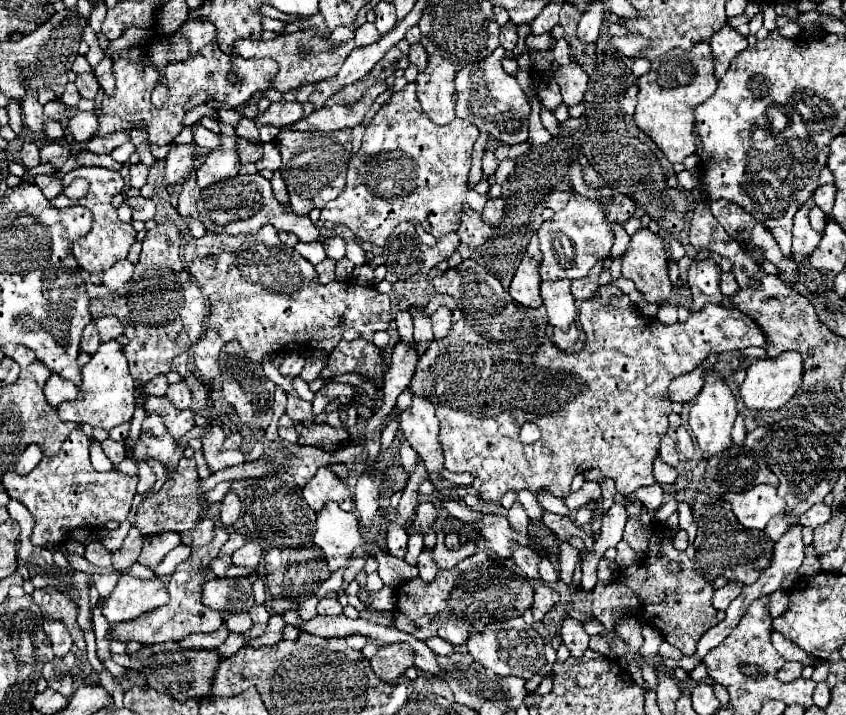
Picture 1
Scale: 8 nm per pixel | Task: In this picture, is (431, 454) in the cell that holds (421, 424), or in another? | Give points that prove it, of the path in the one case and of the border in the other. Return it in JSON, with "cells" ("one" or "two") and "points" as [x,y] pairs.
{"cells":"one","points":[[426,439]]}

